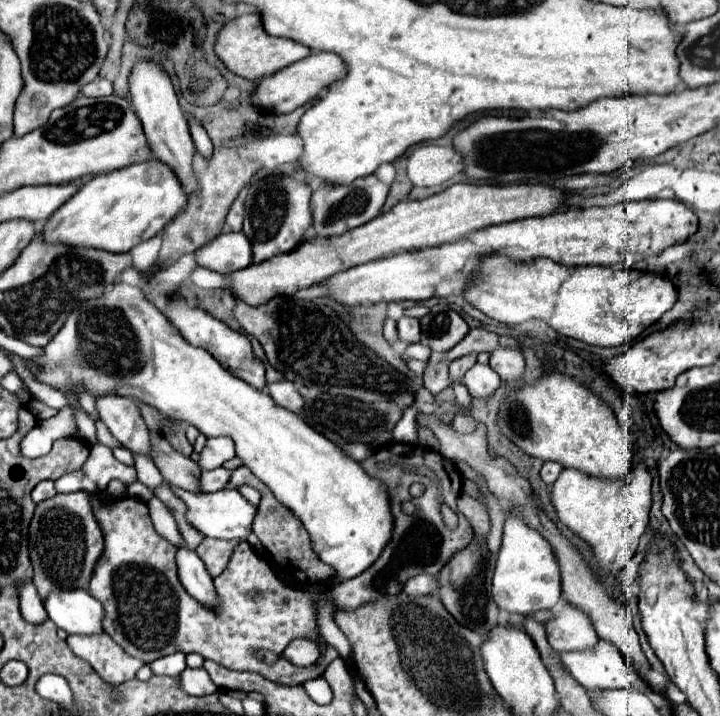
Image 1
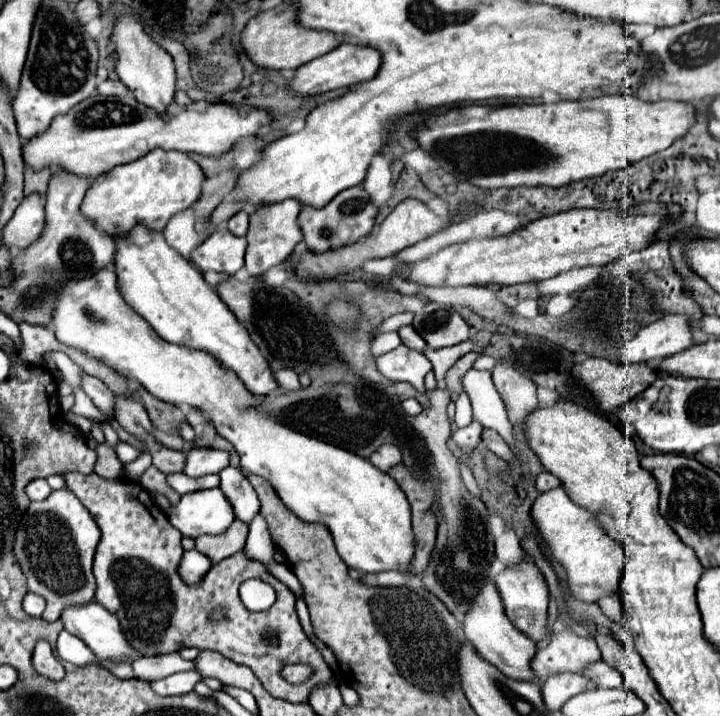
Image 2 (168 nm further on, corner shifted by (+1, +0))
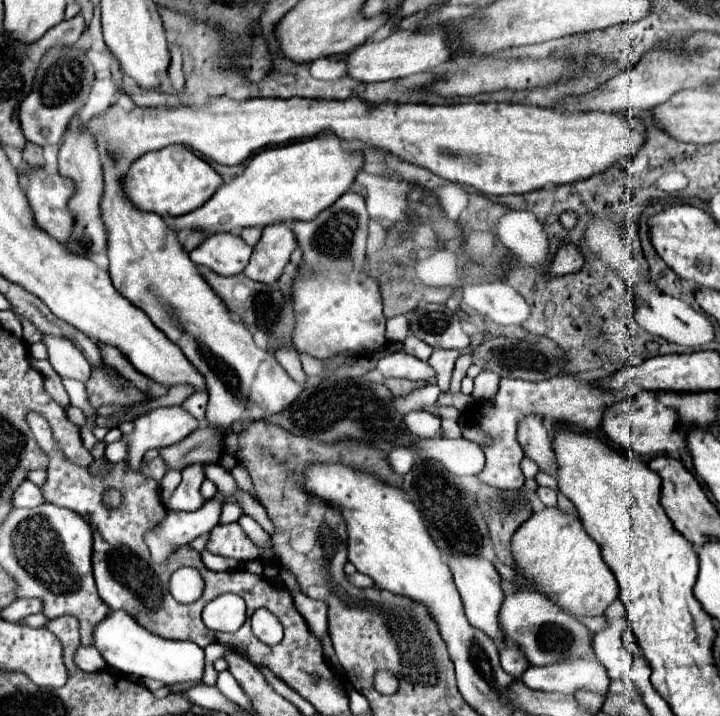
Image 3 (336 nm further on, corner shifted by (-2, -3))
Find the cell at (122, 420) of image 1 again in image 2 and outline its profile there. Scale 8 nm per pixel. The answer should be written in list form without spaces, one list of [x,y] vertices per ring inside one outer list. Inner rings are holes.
[[[84,374],[84,376],[82,376],[82,390],[90,396],[90,400],[94,402],[94,406],[96,406],[108,420],[114,420],[114,416],[116,416],[116,404],[114,404],[116,396],[110,392],[110,388],[108,388],[102,380]]]

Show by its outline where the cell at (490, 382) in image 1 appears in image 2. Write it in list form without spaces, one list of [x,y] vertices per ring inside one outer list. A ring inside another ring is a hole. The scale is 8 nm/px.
[[[468,370],[464,376],[464,388],[470,396],[472,410],[474,410],[474,420],[478,420],[484,428],[496,430],[506,444],[512,446],[512,424],[506,416],[506,408],[502,406],[500,394],[496,392],[490,372],[486,370]]]

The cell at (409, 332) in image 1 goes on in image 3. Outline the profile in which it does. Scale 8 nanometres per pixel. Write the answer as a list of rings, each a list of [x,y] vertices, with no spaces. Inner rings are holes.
[[[409,335],[409,337],[403,341],[403,345],[405,345],[403,349],[405,349],[409,355],[413,355],[413,357],[417,357],[417,359],[421,359],[421,361],[427,361],[427,359],[431,357],[431,353],[433,353],[433,347],[427,347],[427,343],[415,339],[413,335]]]

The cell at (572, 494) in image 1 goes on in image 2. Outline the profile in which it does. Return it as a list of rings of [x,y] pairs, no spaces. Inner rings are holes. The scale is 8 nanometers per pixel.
[[[564,486],[540,494],[532,506],[532,518],[548,542],[552,556],[566,568],[570,592],[578,600],[596,602],[602,596],[618,592],[618,582],[626,564],[624,546],[604,532],[594,512],[572,502]]]

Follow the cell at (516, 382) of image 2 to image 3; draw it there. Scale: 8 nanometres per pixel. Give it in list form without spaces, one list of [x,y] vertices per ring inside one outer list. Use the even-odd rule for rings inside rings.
[[[529,415],[527,419],[523,419],[523,423],[519,423],[517,441],[519,441],[523,453],[529,459],[533,459],[541,467],[541,471],[549,471],[551,475],[557,473],[553,437],[543,427],[543,421],[539,417]]]

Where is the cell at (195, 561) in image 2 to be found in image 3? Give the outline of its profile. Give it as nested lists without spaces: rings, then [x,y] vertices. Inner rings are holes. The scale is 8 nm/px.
[[[203,551],[201,553],[203,557],[203,563],[207,569],[211,571],[231,571],[231,569],[237,569],[239,563],[235,559],[227,559],[227,557],[219,557],[219,555],[213,555],[209,551]]]

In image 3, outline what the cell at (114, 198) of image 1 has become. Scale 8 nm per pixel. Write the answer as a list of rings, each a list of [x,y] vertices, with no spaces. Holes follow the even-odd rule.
[[[169,145],[159,151],[141,155],[125,173],[125,193],[141,211],[153,211],[161,217],[177,217],[201,207],[223,183],[221,175],[199,155],[183,149],[181,145]]]

